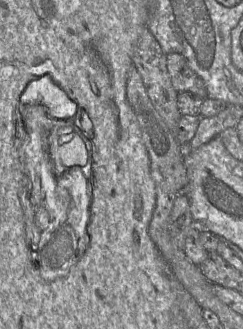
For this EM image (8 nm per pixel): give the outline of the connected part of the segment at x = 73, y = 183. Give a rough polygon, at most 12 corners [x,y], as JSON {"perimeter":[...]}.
{"perimeter":[[81,167],[57,177],[70,205],[66,223],[87,232],[90,180]]}

